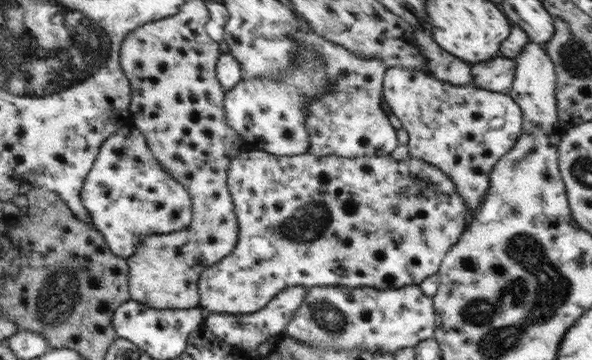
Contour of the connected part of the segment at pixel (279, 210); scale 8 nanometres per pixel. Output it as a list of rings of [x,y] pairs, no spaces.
[[[247,148],[232,161],[229,170],[228,186],[235,200],[235,211],[240,225],[240,238],[235,251],[228,257],[210,266],[200,274],[198,292],[199,306],[207,313],[216,312],[232,315],[244,315],[266,309],[280,292],[288,287],[374,287],[380,291],[420,285],[424,280],[437,275],[452,247],[462,238],[467,226],[467,205],[463,197],[456,192],[451,176],[437,166],[414,156],[397,161],[390,155],[363,156],[349,159],[338,155],[318,156],[310,152],[296,156],[278,156],[258,148]]]

